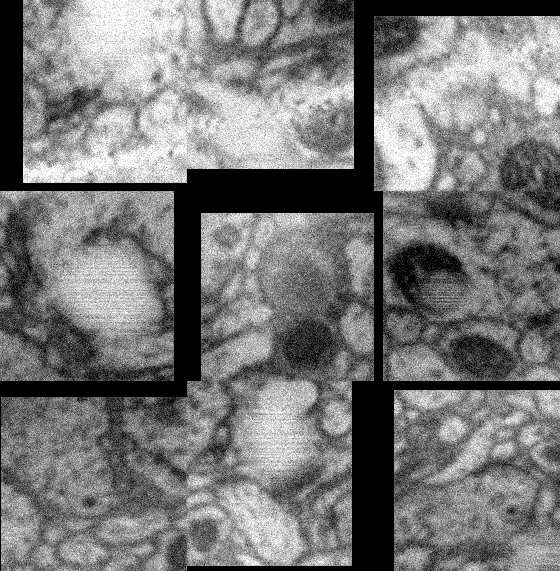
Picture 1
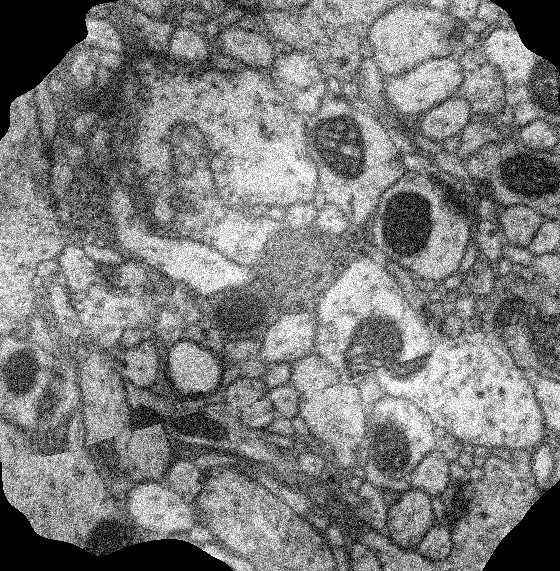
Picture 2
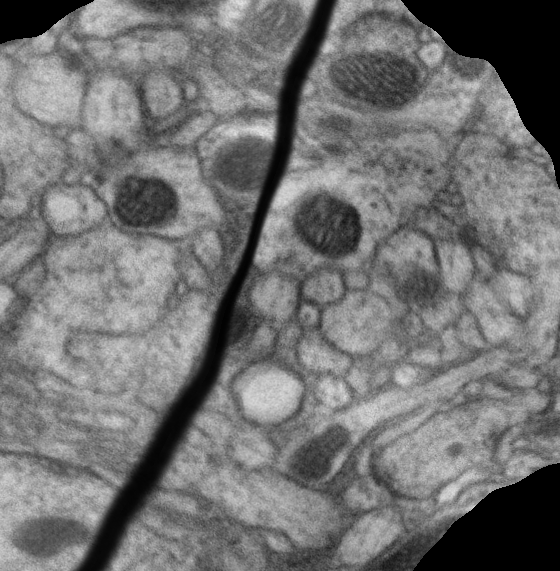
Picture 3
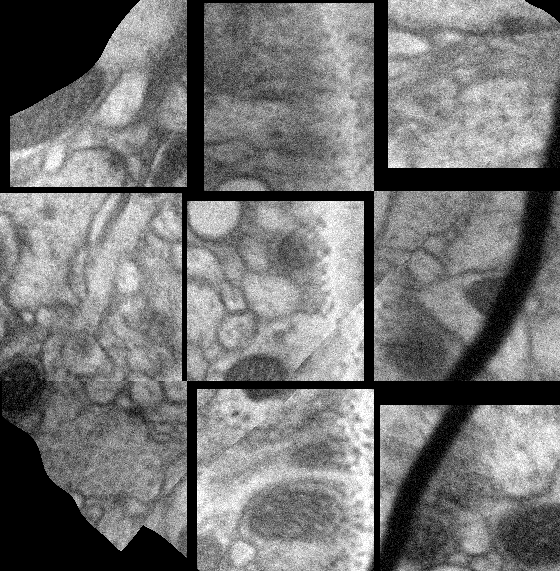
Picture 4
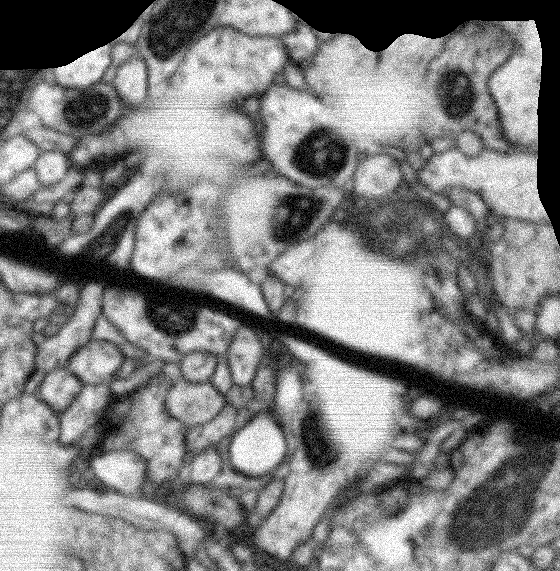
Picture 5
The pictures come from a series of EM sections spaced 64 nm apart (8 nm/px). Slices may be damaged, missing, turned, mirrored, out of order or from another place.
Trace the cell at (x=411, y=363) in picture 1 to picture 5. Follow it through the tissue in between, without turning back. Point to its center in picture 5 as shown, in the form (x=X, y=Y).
(x=193, y=404)

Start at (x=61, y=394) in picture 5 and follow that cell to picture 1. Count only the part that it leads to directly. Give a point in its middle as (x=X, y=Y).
(x=538, y=350)

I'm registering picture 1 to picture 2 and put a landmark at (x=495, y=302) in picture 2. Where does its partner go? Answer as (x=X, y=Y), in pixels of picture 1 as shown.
(x=496, y=173)

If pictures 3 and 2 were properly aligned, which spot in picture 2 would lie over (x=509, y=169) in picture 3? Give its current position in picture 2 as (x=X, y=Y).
(x=529, y=498)

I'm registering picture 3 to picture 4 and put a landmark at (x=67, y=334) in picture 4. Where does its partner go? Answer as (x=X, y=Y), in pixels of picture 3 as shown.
(x=516, y=363)

